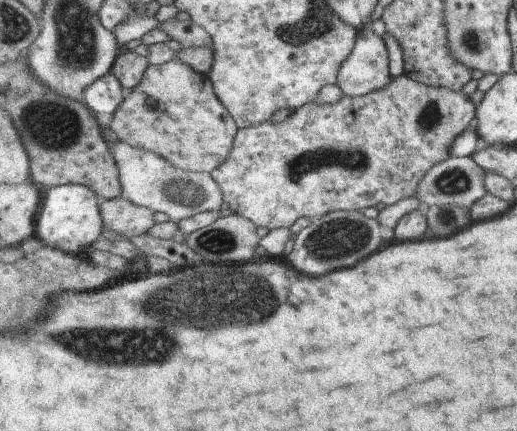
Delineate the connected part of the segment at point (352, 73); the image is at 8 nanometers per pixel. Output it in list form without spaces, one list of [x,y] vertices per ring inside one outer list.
[[[370,24],[365,25],[358,30],[353,52],[341,65],[337,85],[345,95],[362,97],[385,88],[392,80],[387,46]]]

